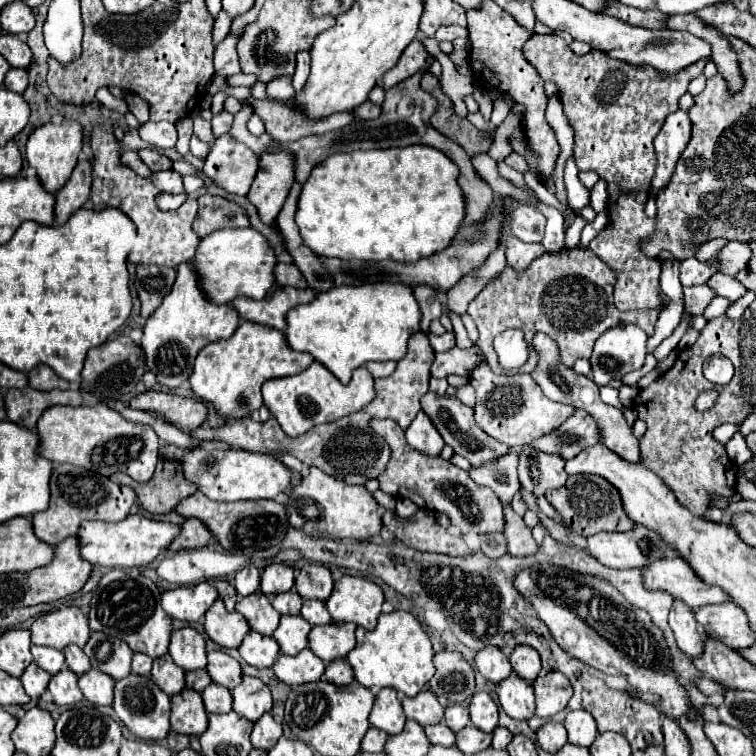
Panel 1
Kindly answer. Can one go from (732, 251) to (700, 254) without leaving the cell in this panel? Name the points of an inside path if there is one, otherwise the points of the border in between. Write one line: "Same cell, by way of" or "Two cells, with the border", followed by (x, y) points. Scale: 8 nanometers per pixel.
Two cells, with the border (706, 262), (709, 258), (712, 258), (714, 256), (714, 253), (718, 252), (718, 249), (721, 249), (726, 244), (726, 241)

